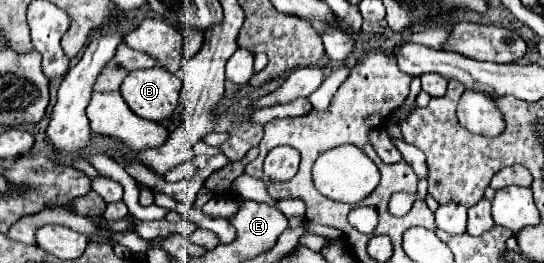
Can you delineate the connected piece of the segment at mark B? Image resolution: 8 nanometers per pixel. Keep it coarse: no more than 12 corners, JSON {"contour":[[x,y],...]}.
{"contour":[[156,65],[130,73],[120,93],[138,117],[176,111],[182,79]]}

